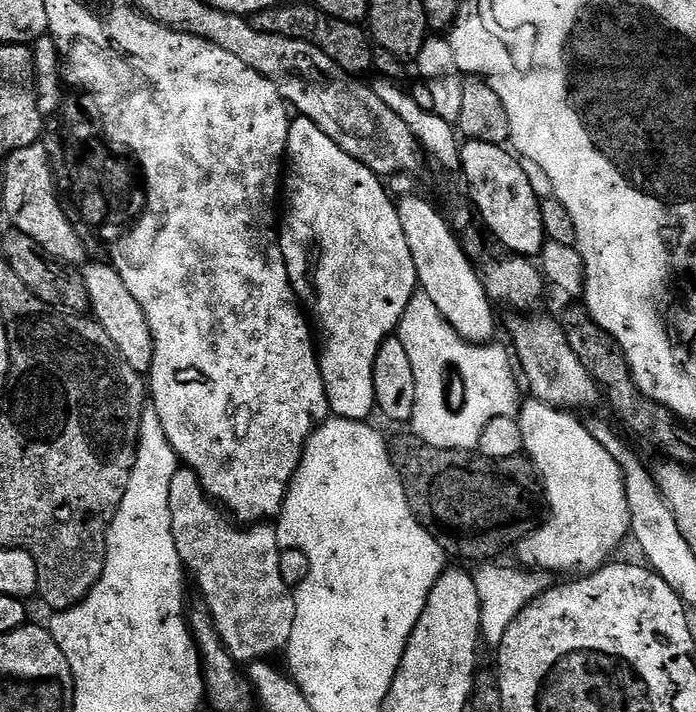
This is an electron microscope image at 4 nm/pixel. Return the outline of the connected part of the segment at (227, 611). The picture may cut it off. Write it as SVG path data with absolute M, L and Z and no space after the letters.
M183 466L176 471L170 482L170 518L174 526L174 546L178 546L180 561L190 573L191 579L192 576L196 579L196 584L204 595L203 607L208 609L216 623L220 641L232 659L247 666L253 662L267 661L275 652L283 653L290 642L290 630L294 630L296 598L293 589L282 582L282 549L275 527L268 522L255 526L237 526L230 522L229 517L204 493L200 479Z

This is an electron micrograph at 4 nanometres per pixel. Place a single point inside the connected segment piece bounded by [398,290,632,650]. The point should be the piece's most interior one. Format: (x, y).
(584, 489)

